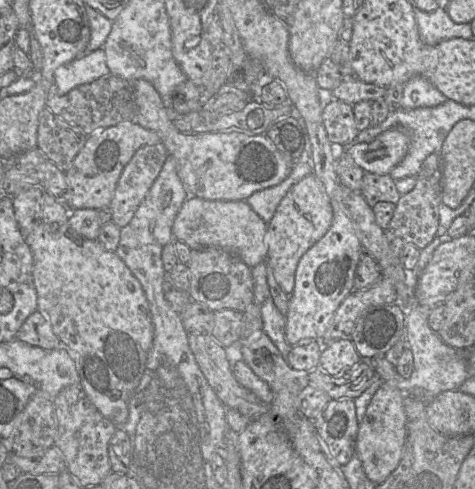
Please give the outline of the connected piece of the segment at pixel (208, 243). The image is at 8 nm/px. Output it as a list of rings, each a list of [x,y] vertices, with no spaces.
[[[189,196],[179,209],[173,225],[174,240],[180,240],[192,250],[219,247],[237,255],[250,268],[267,261],[267,223],[245,200],[206,200]]]

